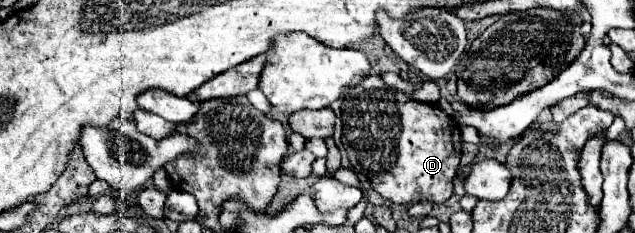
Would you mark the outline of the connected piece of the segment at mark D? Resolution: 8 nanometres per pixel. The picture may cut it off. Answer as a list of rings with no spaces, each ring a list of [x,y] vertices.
[[[366,76],[344,96],[342,124],[342,144],[348,152],[350,166],[356,174],[366,176],[372,182],[374,190],[390,202],[412,204],[428,200],[432,204],[442,204],[452,196],[452,178],[460,164],[462,140],[458,124],[438,104],[416,102],[400,90],[388,86],[380,76]]]

